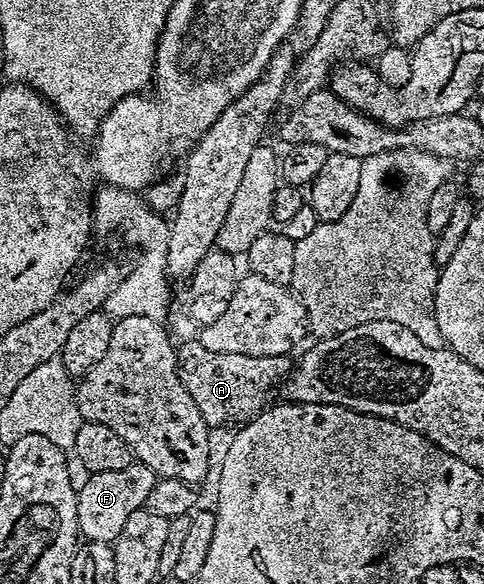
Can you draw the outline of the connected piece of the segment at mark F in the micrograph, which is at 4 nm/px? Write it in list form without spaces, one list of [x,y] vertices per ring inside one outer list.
[[[134,461],[126,465],[126,469],[97,471],[87,478],[84,484],[79,484],[76,496],[80,534],[85,540],[94,543],[112,543],[122,533],[122,527],[129,520],[130,513],[148,503],[158,476],[144,463]]]

